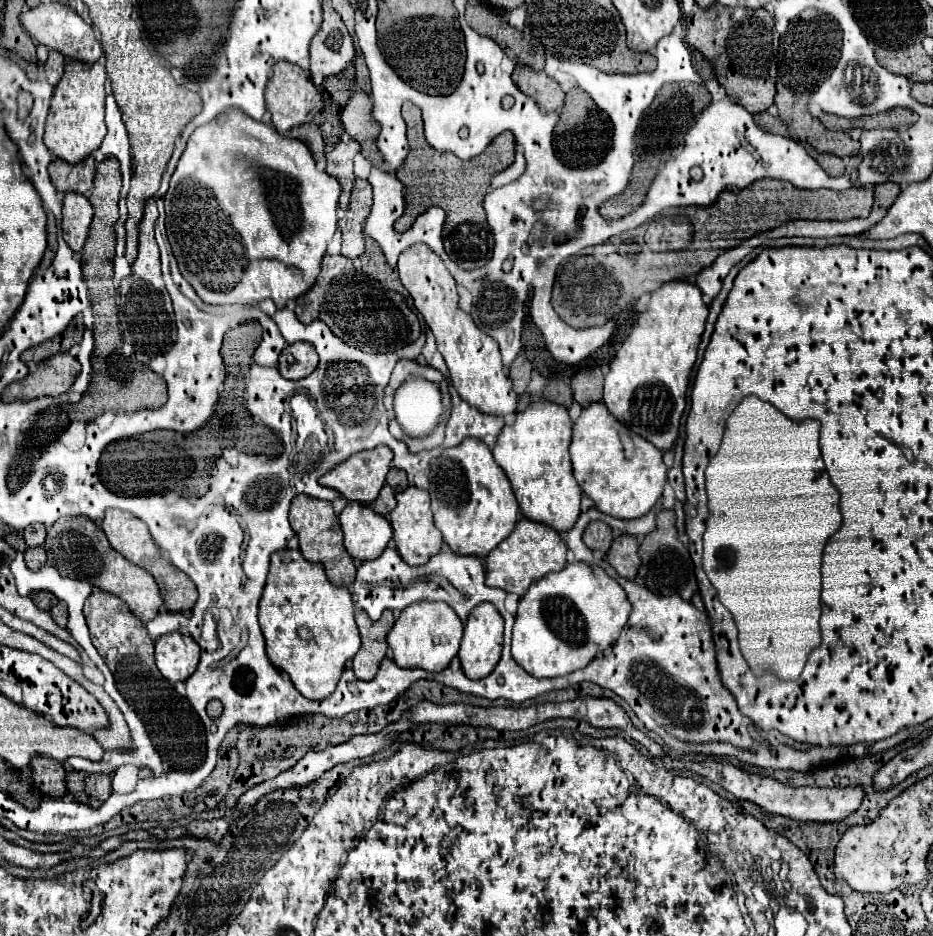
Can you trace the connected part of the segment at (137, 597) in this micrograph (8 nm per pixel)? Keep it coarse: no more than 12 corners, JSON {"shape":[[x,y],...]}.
{"shape":[[90,518],[56,520],[44,550],[62,576],[116,594],[142,622],[158,614],[154,578]]}

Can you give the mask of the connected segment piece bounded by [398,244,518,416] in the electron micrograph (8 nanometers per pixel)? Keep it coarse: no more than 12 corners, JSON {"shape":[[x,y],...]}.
{"shape":[[426,244],[400,254],[400,282],[486,414],[516,412],[498,342],[458,308],[456,282]]}

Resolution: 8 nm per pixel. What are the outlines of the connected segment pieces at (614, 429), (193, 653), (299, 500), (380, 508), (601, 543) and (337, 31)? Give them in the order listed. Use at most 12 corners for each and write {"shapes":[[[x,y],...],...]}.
{"shapes":[[[592,402],[574,422],[574,478],[596,508],[640,518],[662,452]],[[192,636],[156,642],[156,666],[168,682],[186,680],[200,660]],[[294,496],[300,552],[332,584],[350,586],[356,564],[328,500]],[[384,484],[376,502],[374,512],[388,516],[394,508],[394,490]],[[590,522],[584,544],[606,552],[612,542],[612,528],[604,522]],[[324,22],[310,44],[312,74],[340,74],[354,58],[340,22]]]}

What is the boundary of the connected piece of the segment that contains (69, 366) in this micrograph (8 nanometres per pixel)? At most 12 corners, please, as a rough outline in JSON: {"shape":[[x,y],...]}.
{"shape":[[58,352],[10,386],[4,400],[60,396],[80,374],[80,362]]}

